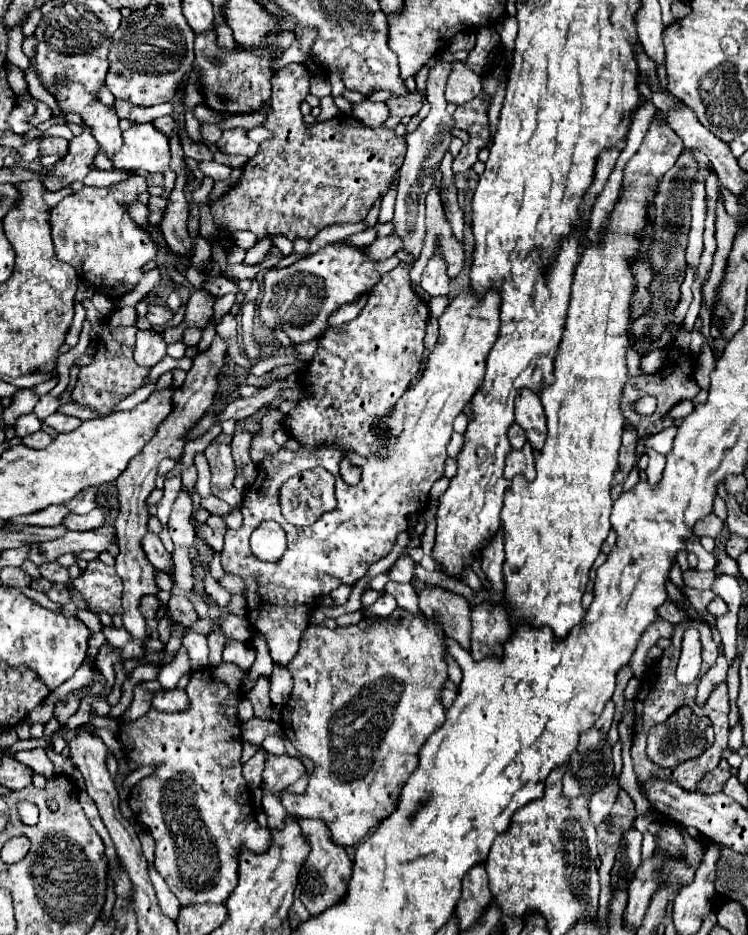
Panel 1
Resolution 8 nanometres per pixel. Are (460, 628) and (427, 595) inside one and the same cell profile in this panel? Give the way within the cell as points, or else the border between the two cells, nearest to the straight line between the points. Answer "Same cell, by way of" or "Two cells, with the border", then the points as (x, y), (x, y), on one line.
Same cell, by way of (444, 612)

